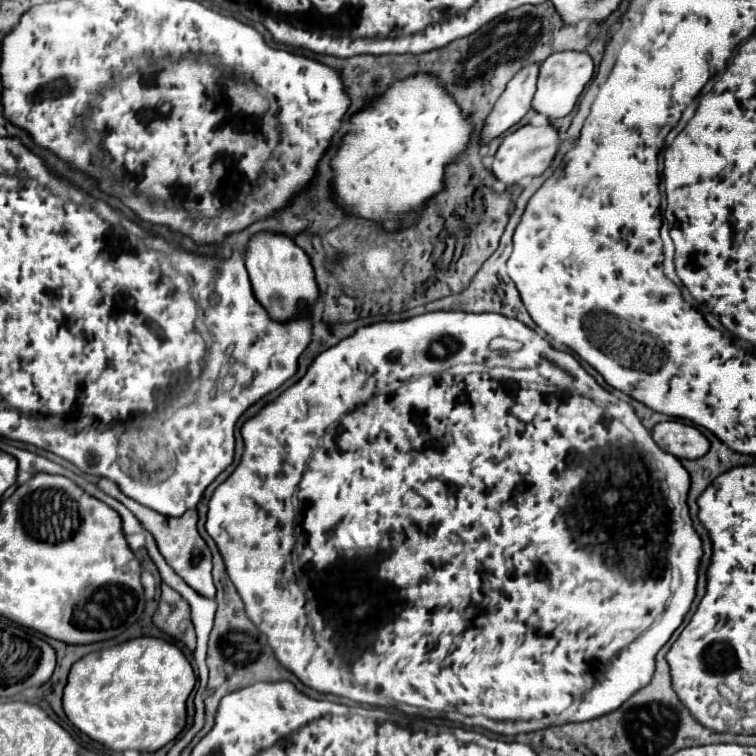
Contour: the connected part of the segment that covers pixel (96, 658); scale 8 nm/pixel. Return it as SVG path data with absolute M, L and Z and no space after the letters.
M132 638L122 644L90 652L80 658L68 674L68 682L62 696L62 708L68 720L92 740L104 744L110 750L138 750L156 752L172 742L186 726L186 700L194 690L196 676L184 656L184 652L162 638Z

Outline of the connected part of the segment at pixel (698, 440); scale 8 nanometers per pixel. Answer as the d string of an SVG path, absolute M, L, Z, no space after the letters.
M676 420L656 424L652 428L652 438L664 452L676 456L678 460L702 458L710 448L710 442L700 430Z

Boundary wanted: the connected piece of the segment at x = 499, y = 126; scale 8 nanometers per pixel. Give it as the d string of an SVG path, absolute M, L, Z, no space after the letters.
M538 66L522 68L518 76L510 80L506 86L504 94L498 98L496 106L488 114L482 134L480 134L480 144L488 144L490 140L498 138L504 134L510 126L514 126L518 120L524 118L524 114L530 110L530 100L534 96L536 88L536 78L538 78Z

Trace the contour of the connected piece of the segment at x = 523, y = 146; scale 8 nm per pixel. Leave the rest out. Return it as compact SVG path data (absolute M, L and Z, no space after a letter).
M552 124L522 126L502 140L492 162L492 174L504 186L514 186L526 176L540 176L554 160L556 150L558 150L558 130Z

